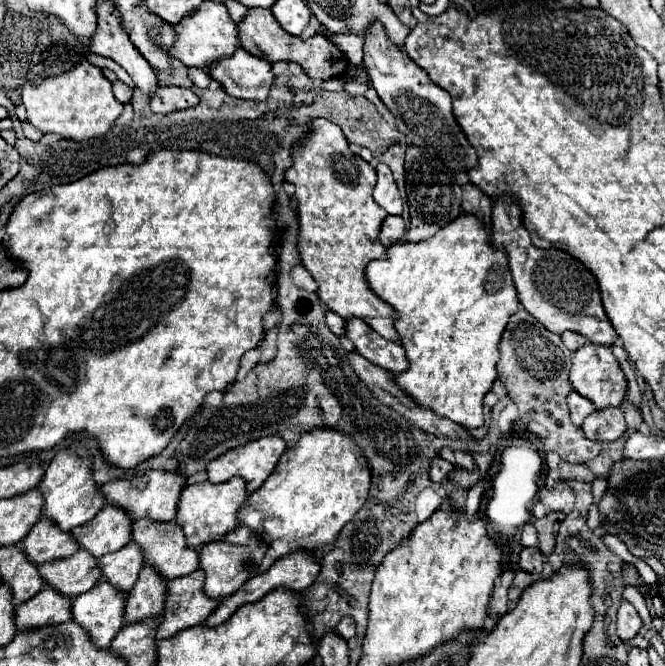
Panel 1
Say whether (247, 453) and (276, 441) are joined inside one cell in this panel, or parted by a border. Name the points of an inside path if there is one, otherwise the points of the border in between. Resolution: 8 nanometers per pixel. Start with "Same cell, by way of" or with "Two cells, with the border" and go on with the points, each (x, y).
Same cell, by way of (268, 452), (272, 442)

